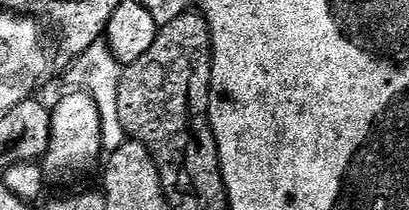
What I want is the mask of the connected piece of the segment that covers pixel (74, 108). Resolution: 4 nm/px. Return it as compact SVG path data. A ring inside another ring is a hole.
M67 92L51 113L50 144L41 159L43 177L51 184L71 182L91 171L102 154L97 104L87 94Z

